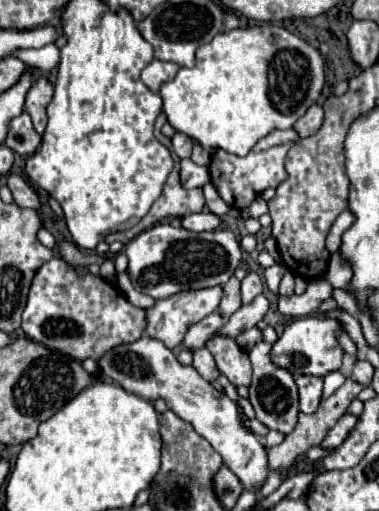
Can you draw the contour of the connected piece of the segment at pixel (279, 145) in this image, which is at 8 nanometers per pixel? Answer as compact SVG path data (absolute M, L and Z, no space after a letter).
M277 129L277 131L269 133L265 139L261 139L261 147L251 149L251 153L247 157L237 157L237 155L231 155L231 153L217 149L215 155L211 157L209 173L211 173L211 183L215 185L221 199L227 201L227 205L233 209L245 209L267 187L277 187L279 183L283 183L287 179L287 171L285 171L287 151L299 139L301 137L295 129L285 129L285 131Z

